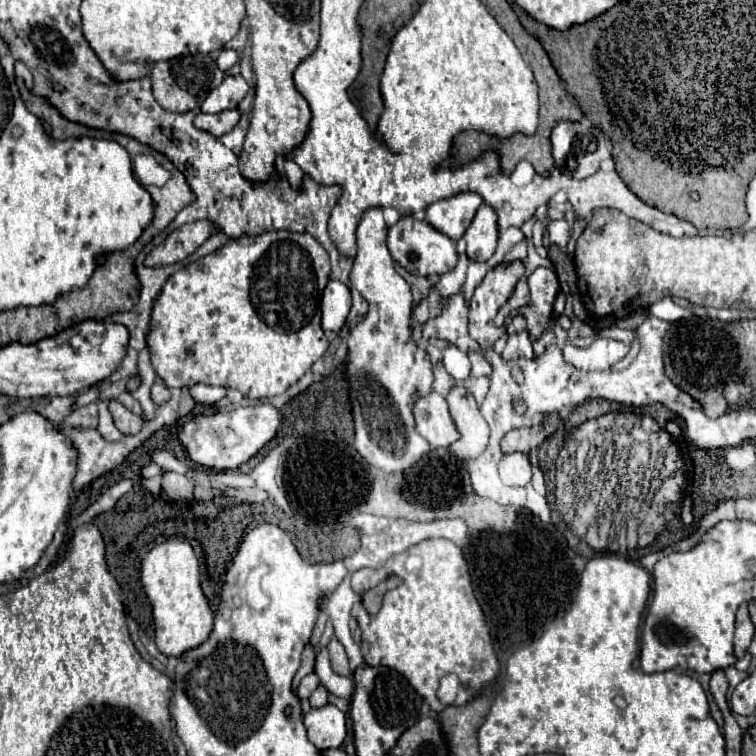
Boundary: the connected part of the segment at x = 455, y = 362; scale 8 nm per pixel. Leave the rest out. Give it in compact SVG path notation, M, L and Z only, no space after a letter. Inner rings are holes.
M447 346L443 350L443 366L457 382L469 378L469 374L471 374L469 356L467 356L467 352L459 350L457 346Z

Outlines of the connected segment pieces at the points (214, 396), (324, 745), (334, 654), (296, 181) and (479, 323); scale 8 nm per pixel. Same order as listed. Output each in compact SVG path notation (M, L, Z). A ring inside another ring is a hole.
M195 384L195 386L191 388L191 396L195 398L195 402L201 402L201 404L215 404L215 402L219 402L225 394L227 394L227 388L221 388L221 386Z
M331 704L323 708L311 708L305 714L303 722L307 728L309 740L317 746L317 750L339 748L347 736L345 714Z
M331 638L327 650L331 654L331 666L333 666L333 670L337 674L341 674L341 676L351 676L349 660L347 660L347 654L345 654L345 648L341 646L341 642L337 638Z
M285 156L285 160L283 160L283 170L285 170L291 186L293 186L293 188L299 188L299 186L301 186L301 178L303 178L303 170L295 164L295 160L293 160L291 156Z
M513 260L513 262L503 262L499 266L495 266L495 270L489 270L487 276L483 278L483 282L475 288L475 294L471 298L471 306L469 306L469 334L471 338L475 338L481 348L491 348L495 344L497 338L503 336L503 328L497 328L493 324L497 310L507 302L507 298L513 294L517 282L521 280L521 276L525 274L525 266L521 260Z

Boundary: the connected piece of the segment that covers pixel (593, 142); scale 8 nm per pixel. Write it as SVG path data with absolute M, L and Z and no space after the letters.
M561 120L557 122L555 130L551 132L551 142L553 142L553 158L555 166L565 172L571 178L587 178L599 170L599 164L611 156L611 142L605 138L605 134L593 126L589 120Z

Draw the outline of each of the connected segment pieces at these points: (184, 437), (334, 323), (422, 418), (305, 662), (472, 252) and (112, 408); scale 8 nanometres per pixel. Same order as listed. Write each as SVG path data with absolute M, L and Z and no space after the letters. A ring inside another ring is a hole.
M255 404L255 406L239 406L229 412L215 414L195 414L189 422L179 430L179 442L191 460L205 468L229 470L247 462L255 456L281 428L281 412L271 404Z
M329 280L327 288L323 290L323 300L321 300L321 312L323 312L321 326L323 326L323 330L339 332L347 320L349 308L351 308L349 288L339 280Z
M431 392L415 402L413 418L415 430L433 448L447 448L459 438L459 432L447 410L447 400L437 392Z
M307 646L307 648L303 650L301 668L299 668L299 672L295 674L295 678L293 678L293 692L295 692L295 694L297 694L297 686L299 686L299 680L301 680L305 674L313 672L313 666L315 666L315 654L313 654L313 646Z
M481 204L471 226L463 236L467 242L467 256L477 262L485 262L487 258L491 258L497 246L497 230L499 226L495 208Z
M117 400L109 402L109 412L115 420L115 426L123 432L123 434L137 434L143 426L143 418L139 414L135 414L133 410L129 410L127 406L123 406Z

